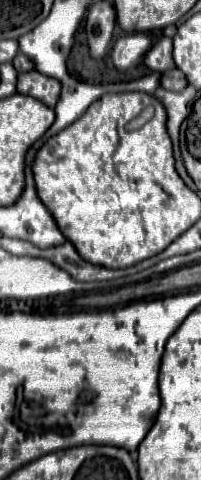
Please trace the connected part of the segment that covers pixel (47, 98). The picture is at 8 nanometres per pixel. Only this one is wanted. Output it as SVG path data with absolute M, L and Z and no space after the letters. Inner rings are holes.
M32 70L32 72L18 74L16 92L32 96L32 98L40 100L42 104L46 104L48 108L54 108L54 104L58 102L58 96L60 96L60 84L54 78L42 76L40 72Z

